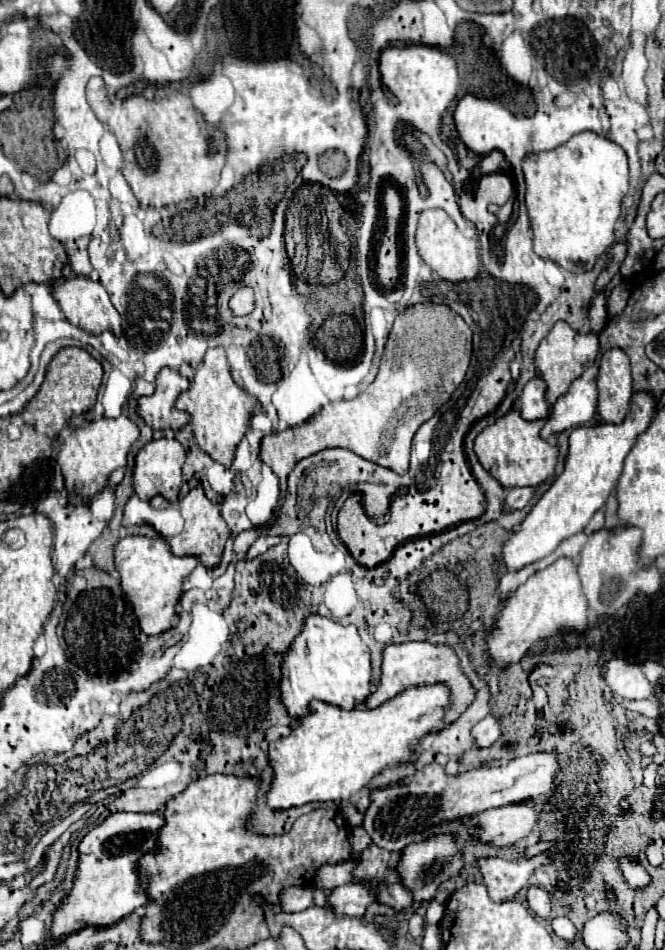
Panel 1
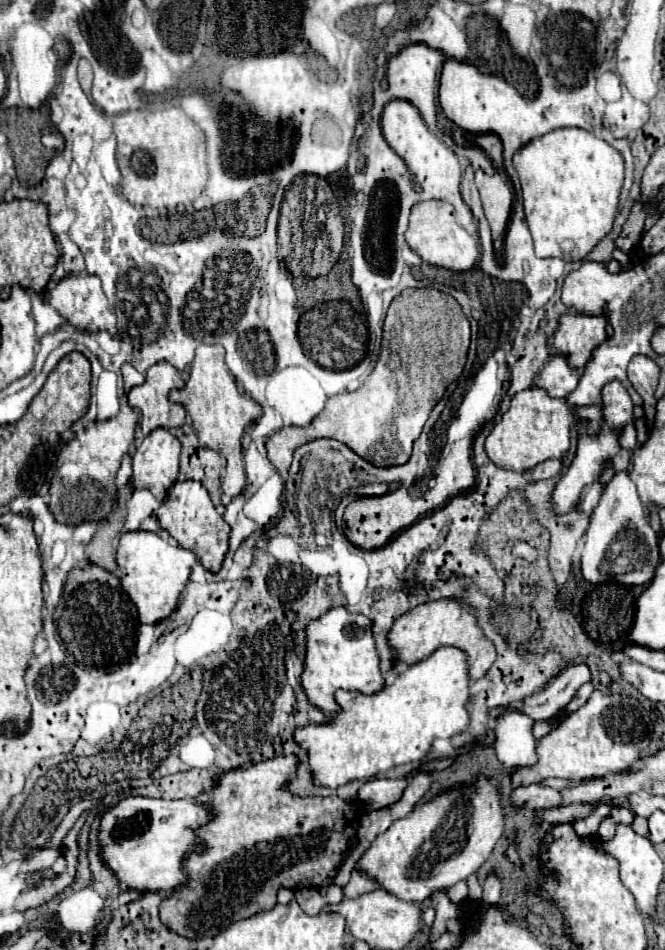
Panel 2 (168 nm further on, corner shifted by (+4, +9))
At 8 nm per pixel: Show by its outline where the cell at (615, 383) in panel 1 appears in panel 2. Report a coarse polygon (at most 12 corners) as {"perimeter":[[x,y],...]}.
{"perimeter":[[619,381],[603,389],[603,417],[637,447],[633,401]]}

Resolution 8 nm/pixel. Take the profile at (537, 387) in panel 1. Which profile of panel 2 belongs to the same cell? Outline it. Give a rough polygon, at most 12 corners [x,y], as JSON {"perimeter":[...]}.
{"perimeter":[[555,355],[539,373],[537,387],[567,397],[583,369]]}

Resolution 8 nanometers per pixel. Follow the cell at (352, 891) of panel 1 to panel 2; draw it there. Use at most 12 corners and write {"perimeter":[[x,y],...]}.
{"perimeter":[[501,783],[441,791],[357,869],[419,903],[473,875],[503,835]]}

